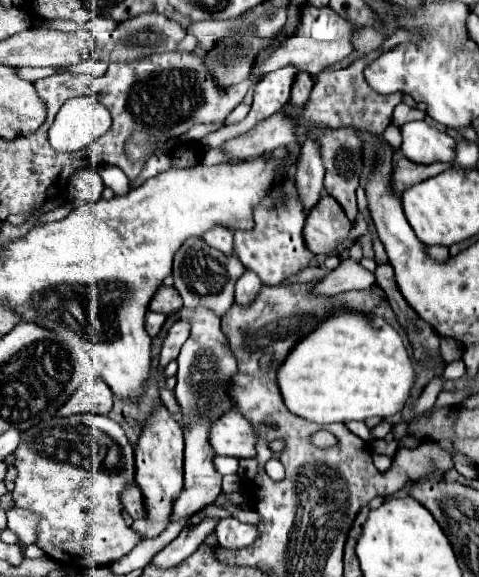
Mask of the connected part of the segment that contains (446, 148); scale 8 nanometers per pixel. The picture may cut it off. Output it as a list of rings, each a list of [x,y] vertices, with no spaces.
[[[425,120],[401,126],[401,154],[417,164],[454,162],[456,141],[446,132],[429,126]]]

